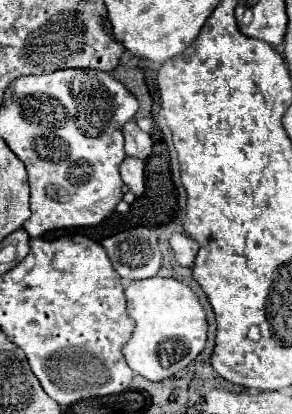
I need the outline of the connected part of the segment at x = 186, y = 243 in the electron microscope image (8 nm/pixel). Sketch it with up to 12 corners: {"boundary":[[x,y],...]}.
{"boundary":[[175,232],[171,248],[181,266],[191,266],[199,244],[185,232]]}

